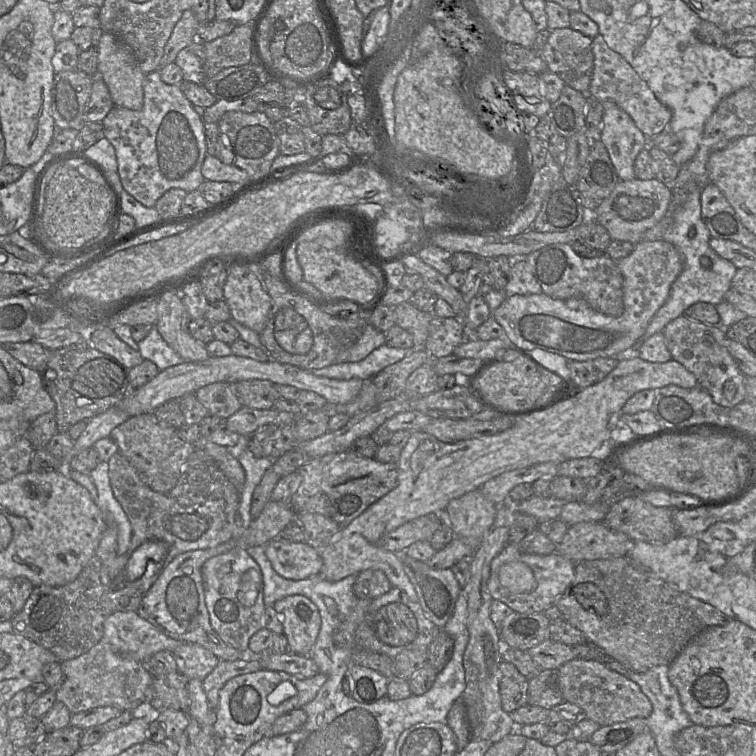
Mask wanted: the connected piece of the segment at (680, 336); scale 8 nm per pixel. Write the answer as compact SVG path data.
M682 315L668 323L662 333L672 358L695 375L698 385L711 395L716 404L733 407L743 401L746 396L746 376L738 368L725 346L727 336L724 328Z

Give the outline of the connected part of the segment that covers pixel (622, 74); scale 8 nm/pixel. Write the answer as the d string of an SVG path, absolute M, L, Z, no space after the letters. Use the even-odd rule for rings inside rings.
M601 35L593 38L592 51L594 67L588 98L594 98L602 103L615 103L632 118L648 139L667 130L672 117L671 110L656 98L631 65L620 54L610 49Z

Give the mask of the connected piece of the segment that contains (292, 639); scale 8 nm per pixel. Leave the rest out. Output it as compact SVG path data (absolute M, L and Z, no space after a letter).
M290 595L276 601L273 608L281 618L289 651L310 655L321 628L317 606L304 595Z

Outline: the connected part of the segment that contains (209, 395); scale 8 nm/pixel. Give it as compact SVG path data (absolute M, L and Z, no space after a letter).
M212 383L198 389L194 394L209 414L215 415L223 421L242 407L229 383Z

